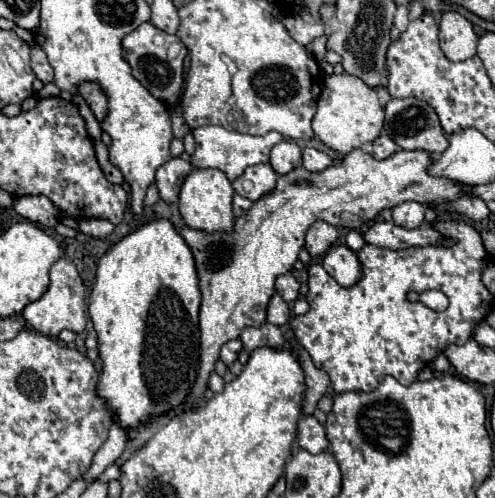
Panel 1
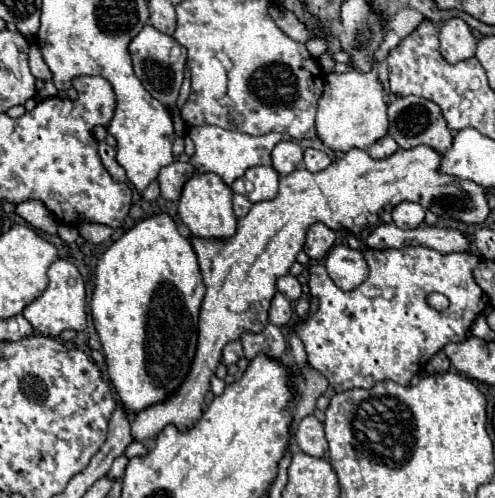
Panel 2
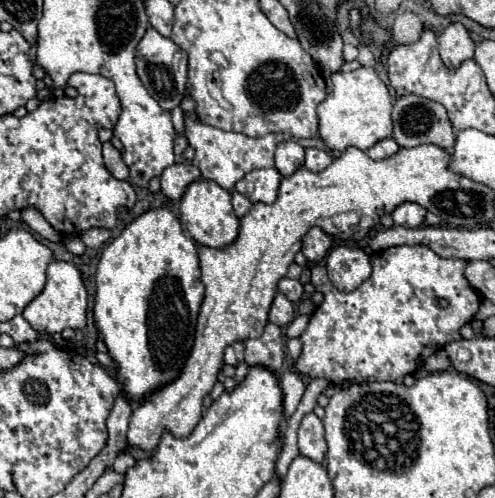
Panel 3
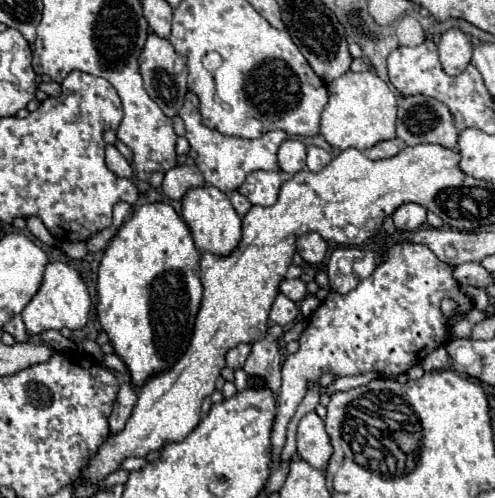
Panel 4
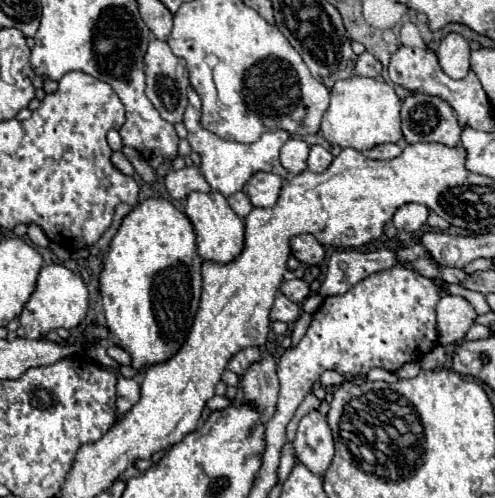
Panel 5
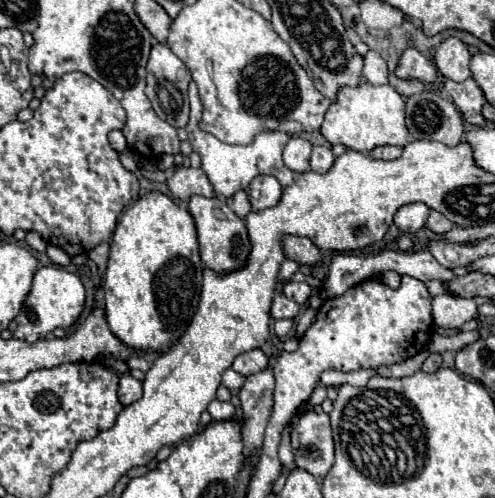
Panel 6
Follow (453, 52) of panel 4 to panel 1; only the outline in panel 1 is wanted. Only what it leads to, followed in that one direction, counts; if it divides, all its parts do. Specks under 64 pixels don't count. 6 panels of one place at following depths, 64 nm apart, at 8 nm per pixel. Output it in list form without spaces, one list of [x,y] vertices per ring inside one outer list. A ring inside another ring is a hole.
[[[446,12],[440,20],[440,48],[450,62],[462,62],[476,54],[478,36],[472,24],[458,12]]]

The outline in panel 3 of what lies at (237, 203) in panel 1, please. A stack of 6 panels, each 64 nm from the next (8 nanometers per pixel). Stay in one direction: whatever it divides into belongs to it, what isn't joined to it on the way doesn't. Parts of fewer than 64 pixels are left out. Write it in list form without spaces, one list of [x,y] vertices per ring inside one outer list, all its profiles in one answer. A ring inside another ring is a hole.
[[[232,192],[232,206],[234,206],[234,212],[238,218],[242,218],[250,208],[252,208],[252,202],[244,196],[244,194],[238,194],[238,192]]]

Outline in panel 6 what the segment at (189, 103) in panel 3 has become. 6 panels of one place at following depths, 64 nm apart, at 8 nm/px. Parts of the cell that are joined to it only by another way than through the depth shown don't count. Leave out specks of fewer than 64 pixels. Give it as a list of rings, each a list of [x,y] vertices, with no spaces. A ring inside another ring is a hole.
[[[196,84],[188,88],[188,96],[190,96],[190,122],[186,126],[188,140],[190,140],[190,144],[194,148],[194,152],[200,154],[202,170],[206,172],[210,184],[214,186],[216,196],[228,198],[228,196],[232,196],[238,190],[246,190],[248,184],[256,176],[276,176],[276,180],[280,180],[280,184],[284,188],[288,188],[288,184],[292,184],[294,172],[290,168],[286,168],[286,164],[282,160],[282,150],[288,144],[288,134],[286,132],[262,132],[248,146],[234,146],[234,144],[220,142],[212,134],[202,132],[200,126],[198,126],[198,122],[202,118],[202,102],[200,102]]]

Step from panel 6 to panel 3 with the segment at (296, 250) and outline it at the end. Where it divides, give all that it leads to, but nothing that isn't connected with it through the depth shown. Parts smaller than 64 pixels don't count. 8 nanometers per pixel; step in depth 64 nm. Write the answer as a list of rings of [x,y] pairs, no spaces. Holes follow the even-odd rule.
[[[310,228],[302,238],[302,254],[308,262],[322,262],[332,246],[332,238],[324,234],[320,228]]]

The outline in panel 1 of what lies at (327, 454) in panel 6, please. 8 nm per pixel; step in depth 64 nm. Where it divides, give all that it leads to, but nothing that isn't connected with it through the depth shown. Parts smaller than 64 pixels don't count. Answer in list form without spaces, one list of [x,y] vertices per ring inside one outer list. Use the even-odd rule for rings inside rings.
[[[304,416],[298,422],[298,438],[296,440],[298,440],[300,448],[304,448],[312,454],[320,454],[328,448],[324,426],[314,416]]]

